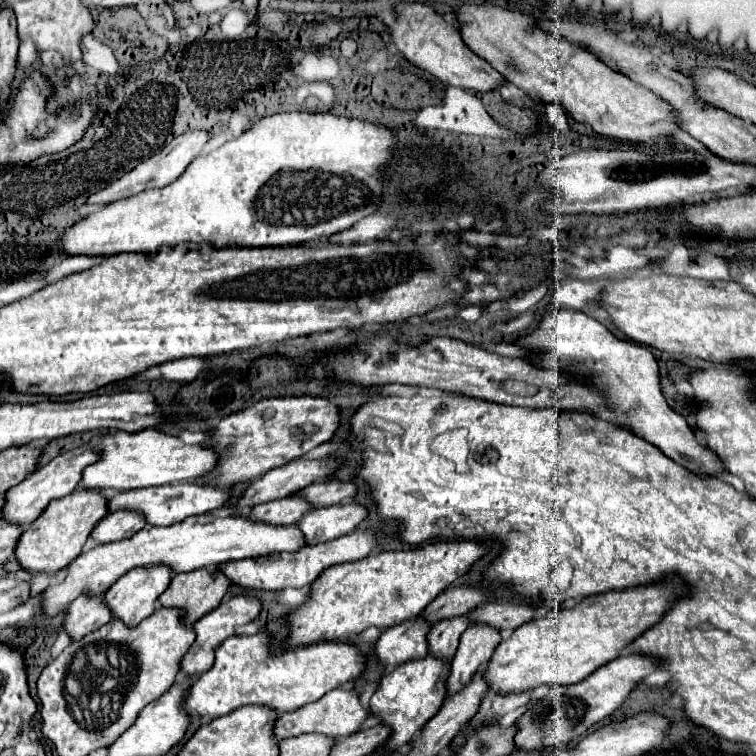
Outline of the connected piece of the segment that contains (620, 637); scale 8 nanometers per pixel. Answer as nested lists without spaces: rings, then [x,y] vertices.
[[[671,580],[667,584],[595,594],[583,598],[571,608],[553,610],[541,620],[531,620],[499,642],[491,660],[483,668],[483,680],[487,680],[489,690],[503,692],[503,696],[511,692],[527,692],[543,684],[577,684],[599,666],[617,658],[631,640],[643,634],[645,628],[657,624],[681,594],[679,590],[683,590],[681,584]]]

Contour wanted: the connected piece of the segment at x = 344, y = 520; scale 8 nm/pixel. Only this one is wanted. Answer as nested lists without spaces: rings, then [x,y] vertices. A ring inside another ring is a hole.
[[[335,504],[309,510],[297,528],[303,532],[307,544],[321,544],[353,532],[365,516],[367,510],[361,504]]]

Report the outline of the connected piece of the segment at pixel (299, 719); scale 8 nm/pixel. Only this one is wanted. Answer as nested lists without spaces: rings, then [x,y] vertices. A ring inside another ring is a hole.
[[[335,688],[335,690],[327,692],[323,698],[315,700],[311,704],[305,704],[303,708],[279,714],[273,724],[273,734],[277,738],[291,738],[291,736],[299,736],[299,734],[325,734],[331,738],[345,738],[345,736],[357,732],[365,718],[369,718],[369,712],[359,704],[357,694],[351,690]]]

